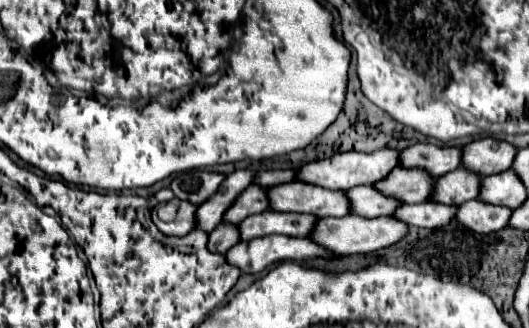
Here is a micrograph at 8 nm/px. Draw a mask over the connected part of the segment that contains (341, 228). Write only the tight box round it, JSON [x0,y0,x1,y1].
[308,214,408,254]

